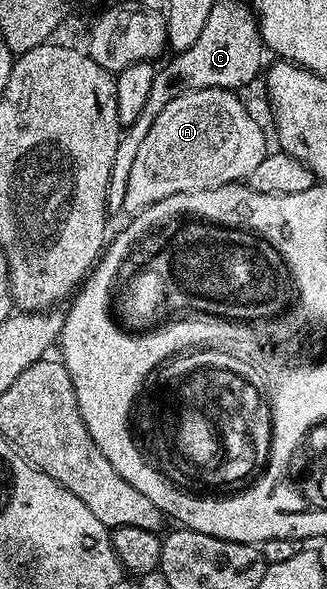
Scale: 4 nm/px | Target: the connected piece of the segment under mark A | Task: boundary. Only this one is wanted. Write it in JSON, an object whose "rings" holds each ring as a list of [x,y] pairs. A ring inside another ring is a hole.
{"rings":[[[202,88],[201,91],[179,95],[165,105],[161,114],[154,119],[144,142],[137,147],[136,158],[129,171],[129,182],[126,183],[123,200],[125,213],[134,215],[170,195],[236,184],[253,173],[254,168],[267,156],[269,146],[262,127],[238,97],[234,90]]]}

